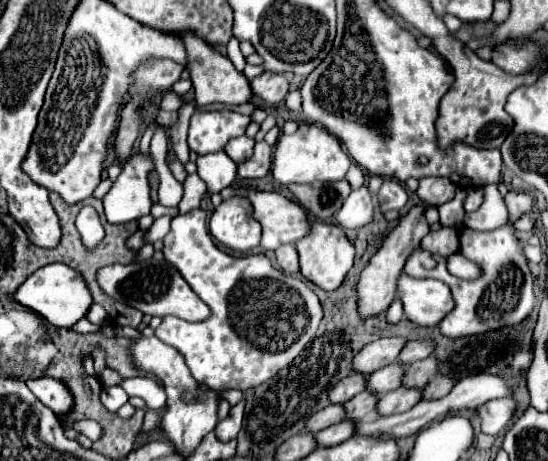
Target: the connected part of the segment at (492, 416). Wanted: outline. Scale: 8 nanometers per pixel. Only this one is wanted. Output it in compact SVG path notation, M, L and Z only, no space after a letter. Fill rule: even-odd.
M504 397L504 399L492 399L476 409L476 415L480 417L482 423L482 433L486 435L498 435L510 421L514 413L514 399Z

